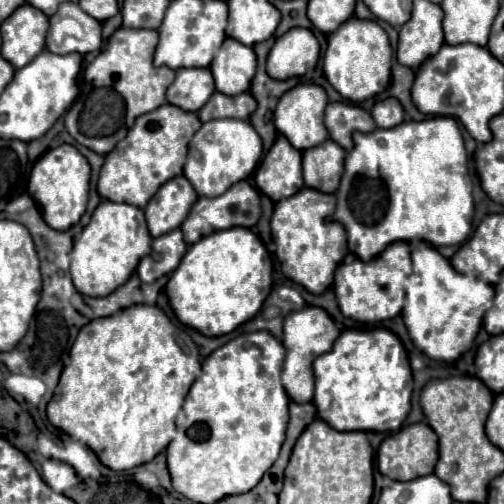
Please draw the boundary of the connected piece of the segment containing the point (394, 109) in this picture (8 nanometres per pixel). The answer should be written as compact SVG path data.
M385 98L373 106L371 116L379 128L393 128L403 122L403 106L397 98Z

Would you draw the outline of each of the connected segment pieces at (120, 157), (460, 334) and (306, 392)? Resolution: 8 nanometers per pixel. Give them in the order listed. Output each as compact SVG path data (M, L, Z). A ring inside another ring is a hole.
M163 104L161 108L139 116L133 128L127 132L125 140L121 140L117 148L105 156L105 164L97 182L99 194L111 202L127 202L145 208L161 184L183 172L183 164L187 160L187 144L197 128L201 128L197 114L185 112L173 104Z
M419 242L417 246L409 245L409 254L411 260L409 264L393 264L399 270L403 270L405 274L405 298L403 298L403 308L397 316L401 316L405 320L405 326L409 330L409 336L413 340L413 344L427 354L433 360L443 360L443 362L451 362L457 360L463 352L467 352L480 331L483 323L483 317L489 304L493 302L493 286L485 284L483 280L469 276L469 274L461 274L451 266L451 259L443 258L433 246L429 246L427 242Z
M305 306L303 310L291 312L285 318L283 346L285 346L287 354L285 354L281 378L283 378L283 386L285 386L287 394L291 396L291 400L295 400L295 402L313 400L313 360L317 356L329 352L329 348L333 348L333 342L337 340L337 336L339 336L339 330L337 330L335 322L319 306Z

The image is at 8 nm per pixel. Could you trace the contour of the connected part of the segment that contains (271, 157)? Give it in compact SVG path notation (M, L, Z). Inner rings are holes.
M277 136L277 142L259 164L255 184L273 202L289 198L305 186L301 176L301 152L297 152L285 136Z

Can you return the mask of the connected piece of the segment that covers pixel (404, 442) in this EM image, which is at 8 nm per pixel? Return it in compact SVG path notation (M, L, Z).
M419 422L419 424L409 424L405 428L401 428L399 432L387 436L381 442L379 452L377 452L377 466L379 466L379 472L389 476L391 480L405 482L405 480L433 474L437 458L439 458L437 434L425 422Z

